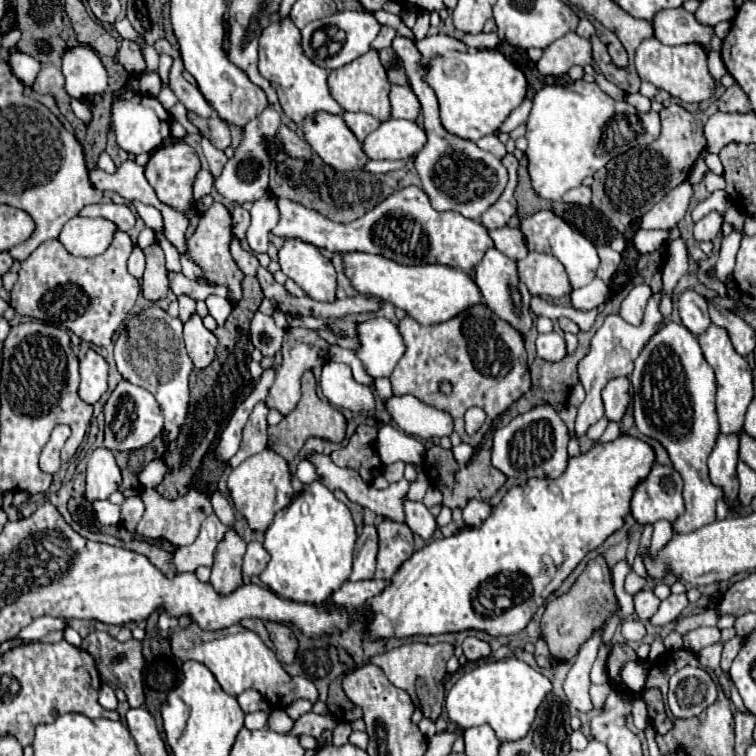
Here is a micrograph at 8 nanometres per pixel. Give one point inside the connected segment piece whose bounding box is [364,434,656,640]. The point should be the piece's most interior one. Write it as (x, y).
(492, 578)

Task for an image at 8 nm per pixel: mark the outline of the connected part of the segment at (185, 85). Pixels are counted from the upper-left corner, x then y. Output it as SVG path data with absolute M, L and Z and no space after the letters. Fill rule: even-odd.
M176 58L172 68L170 68L170 74L168 74L168 82L170 82L170 90L178 96L178 100L186 106L186 110L192 110L194 114L202 116L202 118L210 118L214 114L214 108L210 106L210 102L202 96L202 92L192 86L190 82L184 80L182 76L184 72L184 66L182 66L182 60Z

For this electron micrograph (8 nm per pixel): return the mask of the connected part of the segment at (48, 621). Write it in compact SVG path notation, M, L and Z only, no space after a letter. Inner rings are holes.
M40 616L40 618L32 620L28 626L24 626L14 638L36 642L42 636L46 636L48 632L52 632L52 630L64 630L64 628L66 628L66 620L52 618L52 616Z

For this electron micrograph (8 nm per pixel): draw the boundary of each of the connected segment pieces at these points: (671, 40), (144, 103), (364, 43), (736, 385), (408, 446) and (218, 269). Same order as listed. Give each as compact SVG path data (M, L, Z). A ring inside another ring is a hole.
M664 8L652 18L654 38L662 44L688 44L698 42L706 50L710 50L712 28L704 24L696 24L696 18L684 8Z
M136 92L132 98L116 98L112 104L112 130L116 134L116 144L128 154L156 150L162 140L170 136L170 122L172 116L162 108L162 104L142 92Z
M342 10L342 12L336 12L334 16L328 16L328 18L320 18L320 20L310 22L302 30L302 46L304 46L304 52L316 64L327 70L336 70L336 68L346 66L354 58L362 56L364 52L368 52L372 40L380 32L380 28L382 28L380 22L370 12L362 12L362 10L358 10L358 12L356 10ZM324 26L338 26L340 30L346 32L346 40L344 40L344 44L342 44L342 48L340 48L338 54L320 60L316 52L312 50L312 46L310 46L310 40L312 40L312 34L318 28L324 28Z
M710 324L708 330L704 330L700 336L698 336L698 342L702 346L702 352L704 352L704 358L708 360L708 364L714 368L716 372L716 382L718 382L718 392L716 392L716 412L718 412L718 418L720 418L720 432L724 434L738 434L744 426L744 412L752 400L752 368L748 364L748 360L744 356L740 356L730 338L728 338L728 332L722 328L722 326L716 326L716 324Z
M380 424L382 426L378 432L378 454L384 466L390 466L398 460L408 464L420 464L424 460L424 446L416 438L402 434L392 424Z
M214 202L204 212L204 216L200 218L200 224L198 224L194 236L190 240L186 240L186 254L192 262L196 262L202 268L204 278L212 286L226 286L228 288L228 300L232 304L238 304L242 298L240 282L242 282L244 274L240 272L240 268L236 266L236 262L230 256L230 232L232 232L232 218L230 218L228 208L220 202Z

